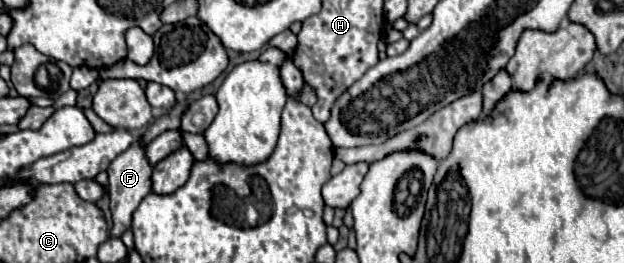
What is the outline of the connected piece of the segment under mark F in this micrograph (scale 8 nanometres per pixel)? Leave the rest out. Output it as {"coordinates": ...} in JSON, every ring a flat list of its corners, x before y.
{"coordinates":[[135,141,127,151,123,151,111,165,109,165,109,199,111,199,111,213,113,213,113,227,111,237,121,237,131,227,131,217,137,205,143,201,145,195,151,193,151,171,153,167,145,159,145,147]]}

